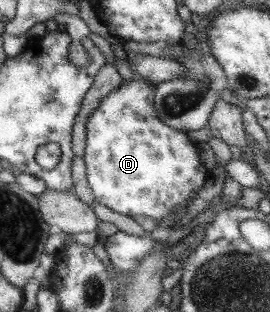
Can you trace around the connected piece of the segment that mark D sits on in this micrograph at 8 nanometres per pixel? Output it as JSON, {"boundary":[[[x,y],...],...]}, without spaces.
{"boundary":[[[135,77],[130,82],[123,81],[107,98],[101,99],[99,106],[91,113],[86,122],[86,147],[84,155],[87,184],[94,200],[107,206],[117,214],[127,216],[148,216],[160,222],[178,208],[188,206],[189,200],[205,186],[210,172],[199,159],[197,142],[189,138],[187,131],[175,130],[165,124],[155,108],[155,88],[146,79]]]}

